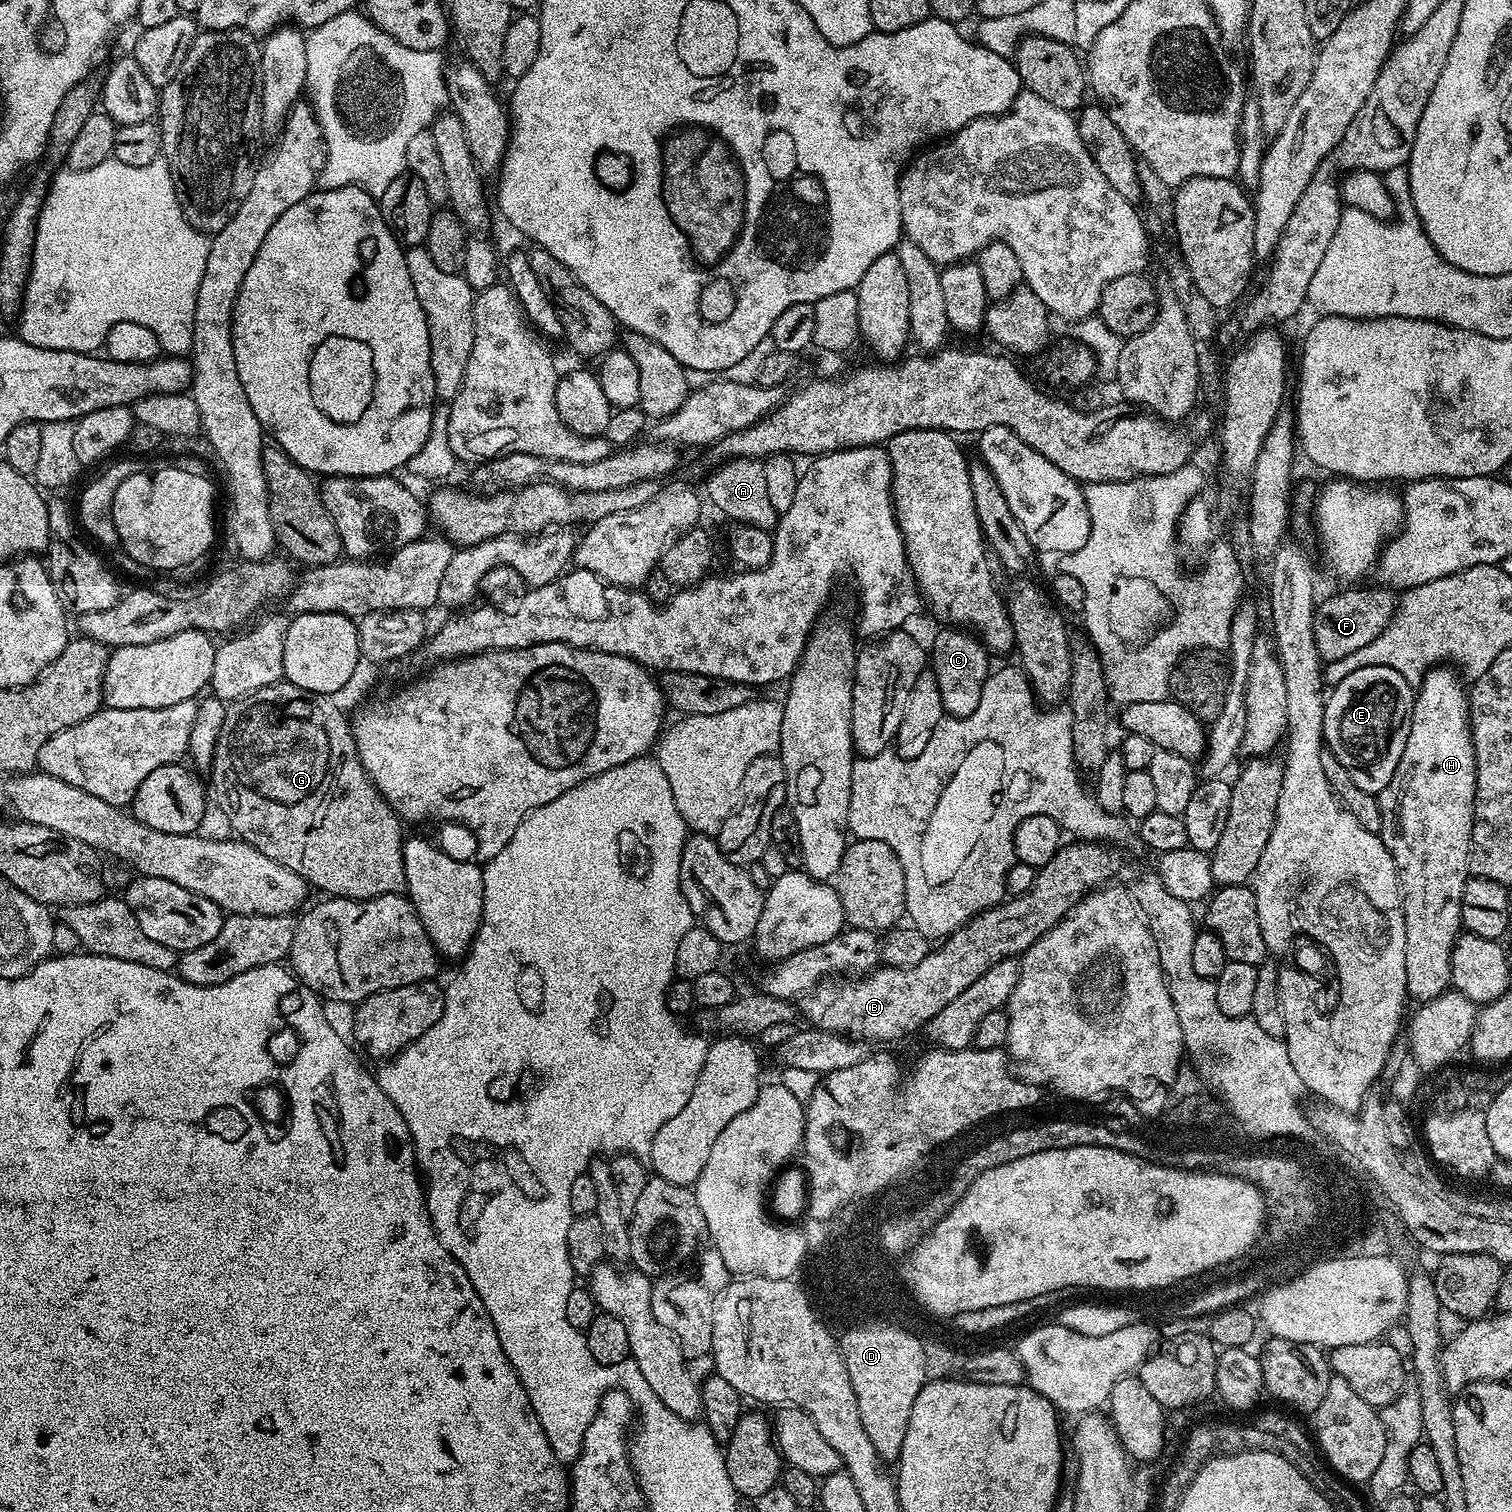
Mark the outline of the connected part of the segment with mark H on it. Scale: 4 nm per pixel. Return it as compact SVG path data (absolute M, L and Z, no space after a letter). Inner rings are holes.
M1437 666L1428 669L1424 675L1424 681L1416 692L1416 705L1412 707L1412 721L1410 722L1410 734L1406 738L1406 750L1402 750L1402 758L1398 762L1398 770L1394 770L1394 778L1390 778L1388 785L1378 794L1380 801L1380 813L1382 814L1382 826L1378 833L1384 845L1390 850L1390 854L1396 863L1396 869L1400 875L1400 894L1404 905L1404 925L1406 926L1406 986L1408 996L1416 999L1416 1002L1425 1002L1438 998L1449 991L1452 983L1450 974L1450 958L1456 945L1456 938L1462 931L1460 922L1460 903L1462 902L1462 890L1464 883L1470 879L1468 862L1472 858L1472 824L1474 818L1474 806L1476 805L1476 751L1472 745L1472 729L1470 727L1470 692L1465 681L1448 666Z

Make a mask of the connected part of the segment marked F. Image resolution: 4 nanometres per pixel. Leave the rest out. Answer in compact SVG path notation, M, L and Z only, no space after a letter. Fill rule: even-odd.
M1348 586L1345 592L1336 592L1319 601L1316 605L1316 621L1314 622L1314 642L1324 662L1343 662L1362 650L1362 646L1370 646L1374 638L1392 621L1398 607L1398 596L1387 586L1376 588L1360 588L1364 586Z

